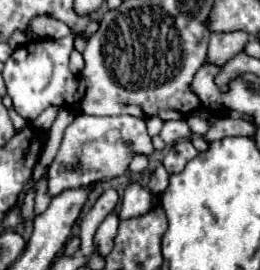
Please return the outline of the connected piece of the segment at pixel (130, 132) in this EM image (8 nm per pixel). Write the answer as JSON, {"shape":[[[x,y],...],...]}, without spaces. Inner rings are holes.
{"shape":[[[79,114],[65,128],[59,152],[49,166],[49,194],[55,196],[67,188],[81,188],[99,180],[113,180],[129,168],[129,162],[137,152],[147,156],[153,152],[143,118]]]}

